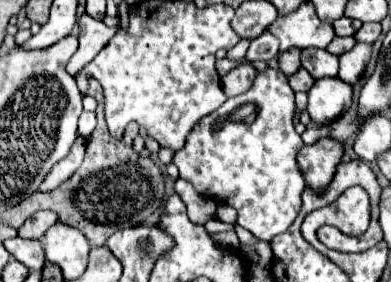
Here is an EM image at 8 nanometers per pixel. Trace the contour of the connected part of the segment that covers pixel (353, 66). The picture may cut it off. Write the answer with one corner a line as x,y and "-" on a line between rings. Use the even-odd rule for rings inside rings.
357,44
353,50
339,56
339,78
347,84
355,84
365,72
369,60
371,60
371,46

